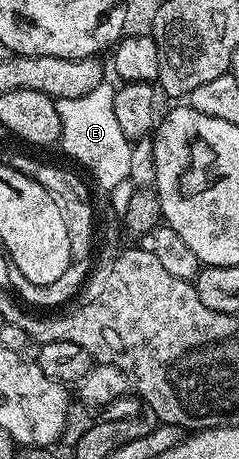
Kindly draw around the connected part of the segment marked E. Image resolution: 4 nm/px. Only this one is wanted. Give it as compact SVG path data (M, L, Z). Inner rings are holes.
M103 81L86 95L60 97L55 100L60 116L60 149L78 161L96 180L97 185L110 191L128 179L133 144L126 137L115 115L115 84Z

